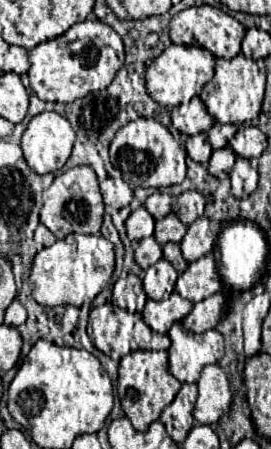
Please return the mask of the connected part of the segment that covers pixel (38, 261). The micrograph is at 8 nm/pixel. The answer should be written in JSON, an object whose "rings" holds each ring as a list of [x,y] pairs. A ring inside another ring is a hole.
{"rings":[[[71,233],[65,239],[55,241],[51,247],[41,249],[31,267],[29,285],[39,305],[75,305],[81,309],[81,321],[87,317],[93,299],[107,287],[115,267],[113,243],[103,235],[77,235]]]}

